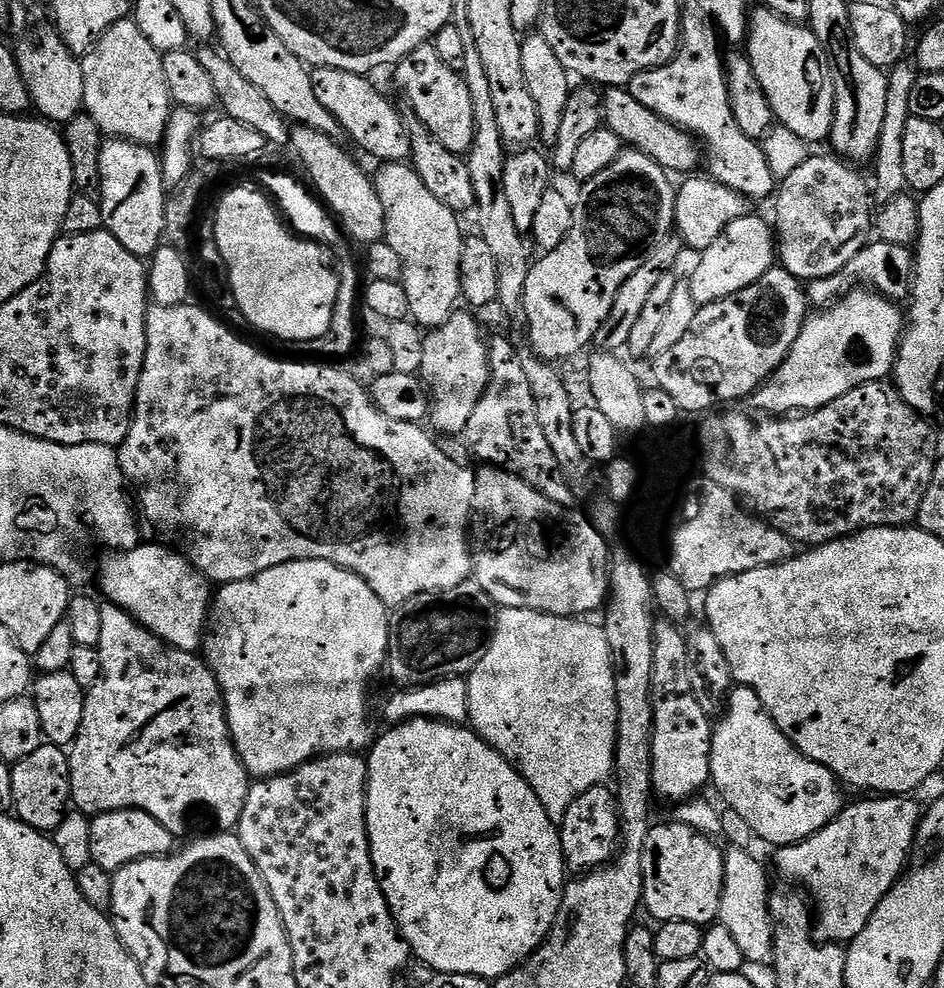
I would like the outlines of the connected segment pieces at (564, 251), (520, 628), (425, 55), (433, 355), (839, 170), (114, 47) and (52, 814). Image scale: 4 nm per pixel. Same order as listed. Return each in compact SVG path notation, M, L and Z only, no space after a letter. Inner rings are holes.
M628 146L600 174L594 174L594 178L579 185L580 193L574 196L572 225L566 238L533 263L530 278L526 280L523 323L528 324L532 344L543 359L549 362L568 360L595 341L602 322L606 322L606 314L610 314L610 306L614 306L614 298L618 298L618 290L622 290L622 282L642 267L660 241L673 231L677 185L672 184L671 179L673 177L657 160Z
M505 608L497 615L496 629L492 632L492 639L484 649L484 656L477 662L476 667L468 673L468 689L470 690L470 714L468 724L473 732L487 742L491 748L498 750L506 762L510 762L526 778L530 790L538 794L538 802L550 814L550 818L557 826L562 822L566 810L570 810L570 802L578 798L586 790L599 788L604 780L613 775L616 767L616 723L618 722L618 706L616 705L616 666L610 650L610 642L606 642L603 627L587 624L584 618L570 616L551 616L545 612L535 612L529 608Z
M429 42L410 50L394 65L396 84L400 87L413 110L415 117L429 129L448 150L467 154L472 149L476 122L474 102L470 102L470 90L463 75L438 54L435 43Z
M457 310L443 326L431 329L425 335L422 350L419 375L430 393L430 420L432 416L433 426L448 438L464 433L466 422L474 414L474 406L478 406L490 378L489 341L486 336L484 340L479 322L468 312Z
M809 155L807 160L794 170L794 174L779 181L775 193L776 222L774 232L778 237L778 260L784 269L797 276L801 282L821 280L838 274L869 243L874 228L874 200L870 195L870 184L856 168L851 168L847 159L839 155Z
M132 18L112 24L82 56L83 111L98 122L108 138L133 140L160 146L174 111L174 101L162 74L162 53L155 49Z
M43 743L34 754L22 758L17 764L11 765L12 770L12 808L16 819L21 820L26 826L45 834L52 834L61 826L66 813L70 808L72 787L70 786L70 766L68 765L69 753L59 748L57 744Z

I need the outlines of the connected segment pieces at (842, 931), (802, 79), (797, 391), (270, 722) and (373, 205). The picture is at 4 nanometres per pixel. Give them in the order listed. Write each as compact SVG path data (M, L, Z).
M881 795L879 798L860 799L864 800L858 801L857 804L849 803L836 819L828 823L822 830L815 832L810 838L806 838L797 844L785 844L775 849L776 868L784 875L783 879L791 882L793 885L799 886L810 897L811 903L814 905L814 928L818 933L819 939L824 942L851 942L854 938L858 938L858 934L862 934L863 928L866 927L866 922L870 922L870 914L874 914L874 910L878 910L878 902L882 902L882 898L893 888L905 871L906 865L904 863L907 862L908 855L914 852L916 827L920 824L922 808L919 808L912 801L912 798L908 796Z
M766 6L758 8L751 13L748 21L746 55L752 63L754 74L758 74L758 82L762 82L762 90L766 90L766 98L770 98L770 106L777 121L783 127L792 128L809 142L827 141L831 137L834 122L834 82L828 65L828 55L824 52L822 42L818 42L811 28L803 23L782 18Z
M857 286L845 292L823 310L817 311L820 312L817 316L815 313L805 320L798 334L798 342L794 342L790 354L786 354L782 366L778 366L776 373L752 393L750 403L760 411L757 413L767 414L772 418L784 418L789 414L817 412L822 406L834 402L834 398L842 398L842 394L866 382L889 379L896 367L900 338L904 335L906 327L905 313L896 304L899 303L867 286Z
M291 560L282 566L262 570L254 578L242 582L230 582L219 585L211 597L210 619L207 631L211 634L203 637L202 659L218 682L224 696L224 711L228 714L228 729L232 731L232 741L236 753L240 755L244 769L249 777L267 778L280 776L284 772L293 772L309 760L314 760L334 752L355 752L367 749L373 743L374 731L368 721L368 686L372 678L385 667L388 658L388 617L390 609L370 590L370 586L358 574L346 570L337 564L325 560Z
M296 126L290 132L290 148L296 151L298 159L304 163L304 168L308 171L308 176L312 179L311 187L318 193L319 199L323 201L329 213L338 221L343 235L350 238L353 236L361 246L367 246L384 239L384 211L382 210L382 198L378 198L373 177L368 176L360 169L360 164L343 148L342 145L336 144L333 137L328 136L325 132L319 132L314 128L307 126Z

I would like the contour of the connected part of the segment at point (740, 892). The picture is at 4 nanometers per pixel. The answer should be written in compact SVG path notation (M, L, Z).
M732 848L724 857L724 889L720 903L719 923L730 930L730 935L738 941L747 962L772 964L774 954L774 930L768 909L770 883L764 868L752 857L751 851Z

